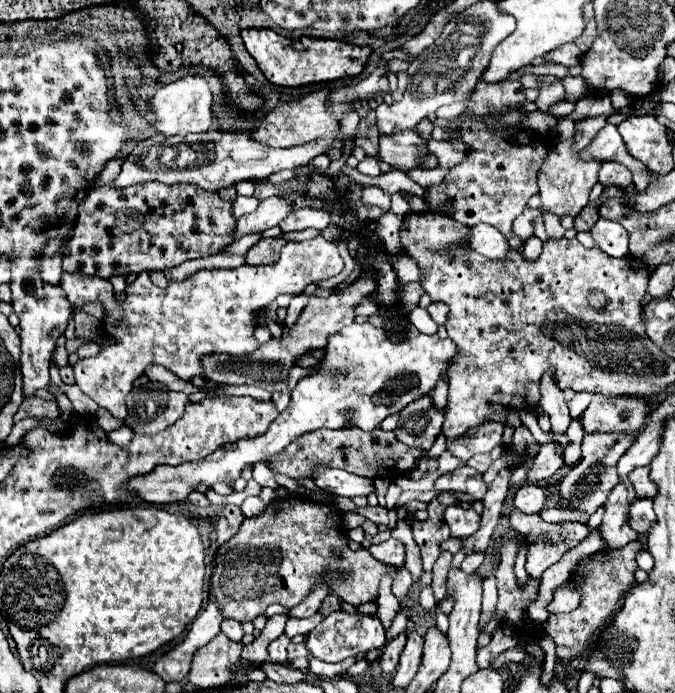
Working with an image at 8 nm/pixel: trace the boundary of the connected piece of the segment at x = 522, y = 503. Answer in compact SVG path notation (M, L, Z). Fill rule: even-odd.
M524 484L514 498L514 506L526 514L538 514L544 508L544 502L546 502L544 488L534 484Z

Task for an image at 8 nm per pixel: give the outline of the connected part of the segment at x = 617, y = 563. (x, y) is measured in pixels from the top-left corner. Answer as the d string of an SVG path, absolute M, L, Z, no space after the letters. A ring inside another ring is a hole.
M630 542L626 548L620 550L612 550L608 552L608 560L604 562L596 562L590 558L584 558L574 570L578 570L582 574L582 582L580 584L580 594L582 594L582 602L574 612L568 614L560 614L560 616L550 616L546 620L544 632L550 634L556 642L556 652L558 658L576 658L578 654L582 654L586 650L586 644L590 640L590 636L600 630L610 616L616 614L616 610L620 608L620 600L624 598L624 594L630 590L630 586L634 584L634 572L638 568L636 564L636 554L642 550L640 542Z

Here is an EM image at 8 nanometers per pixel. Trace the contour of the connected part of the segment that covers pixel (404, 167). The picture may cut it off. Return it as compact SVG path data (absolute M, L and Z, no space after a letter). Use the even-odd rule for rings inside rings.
M414 130L396 132L394 136L380 138L380 158L396 170L408 172L420 166L420 160L430 154L428 142Z

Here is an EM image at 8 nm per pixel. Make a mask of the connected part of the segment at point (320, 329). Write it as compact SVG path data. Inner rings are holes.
M374 272L358 276L358 280L346 284L342 292L330 294L328 298L316 298L310 296L308 306L302 310L300 318L292 328L284 328L280 338L272 338L266 344L260 344L252 356L228 356L228 354L208 354L202 356L202 368L204 368L204 378L218 382L218 384L260 384L266 390L284 390L288 392L288 374L290 368L296 364L296 360L312 350L326 348L328 336L340 332L340 328L348 326L354 322L354 304L360 298L366 298L368 294L376 292L378 276Z

